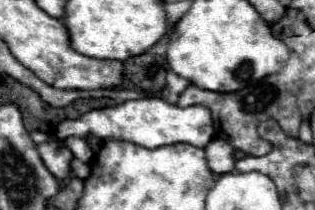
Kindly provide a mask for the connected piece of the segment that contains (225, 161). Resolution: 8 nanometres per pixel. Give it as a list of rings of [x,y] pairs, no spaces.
[[[222,138],[212,140],[204,148],[204,152],[206,152],[208,168],[214,174],[226,174],[226,172],[234,170],[234,148],[226,140],[222,140]]]

